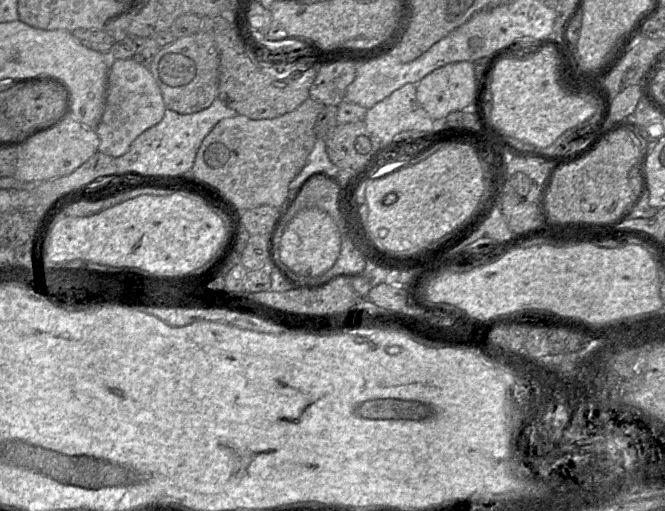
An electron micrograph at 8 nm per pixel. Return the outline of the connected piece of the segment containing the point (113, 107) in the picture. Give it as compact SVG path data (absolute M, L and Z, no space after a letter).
M133 58L111 60L104 112L95 128L99 138L98 151L114 158L122 156L140 134L162 120L165 110L160 88L148 67Z

